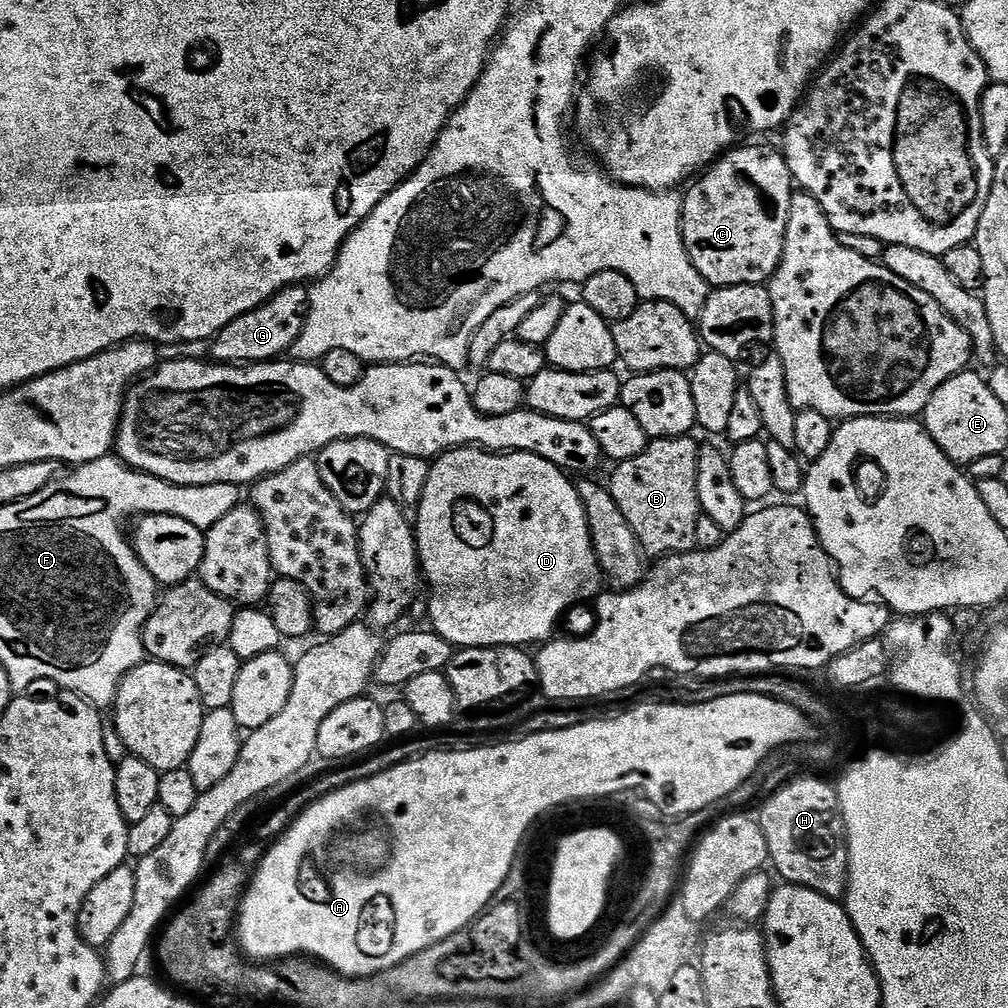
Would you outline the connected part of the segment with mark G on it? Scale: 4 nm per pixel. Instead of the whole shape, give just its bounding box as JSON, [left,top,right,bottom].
[210,284,310,364]

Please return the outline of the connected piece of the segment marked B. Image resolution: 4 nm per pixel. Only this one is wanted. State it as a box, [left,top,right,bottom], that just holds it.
[610,435,702,558]

